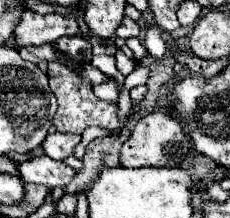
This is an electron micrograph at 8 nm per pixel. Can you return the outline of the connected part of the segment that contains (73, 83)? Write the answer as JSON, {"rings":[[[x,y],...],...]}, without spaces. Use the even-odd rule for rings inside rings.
{"rings":[[[49,62],[49,86],[59,102],[59,108],[57,108],[57,114],[55,114],[55,128],[57,132],[73,132],[73,134],[83,134],[83,130],[87,126],[99,126],[99,128],[105,128],[109,132],[109,136],[119,136],[121,130],[127,126],[127,120],[129,116],[137,114],[139,112],[139,104],[133,102],[131,106],[131,112],[125,116],[125,120],[119,120],[119,104],[117,102],[107,102],[107,100],[99,100],[95,94],[93,94],[93,86],[91,82],[83,80],[81,74],[73,72],[71,68],[65,68],[65,64],[57,64],[57,62]]]}

